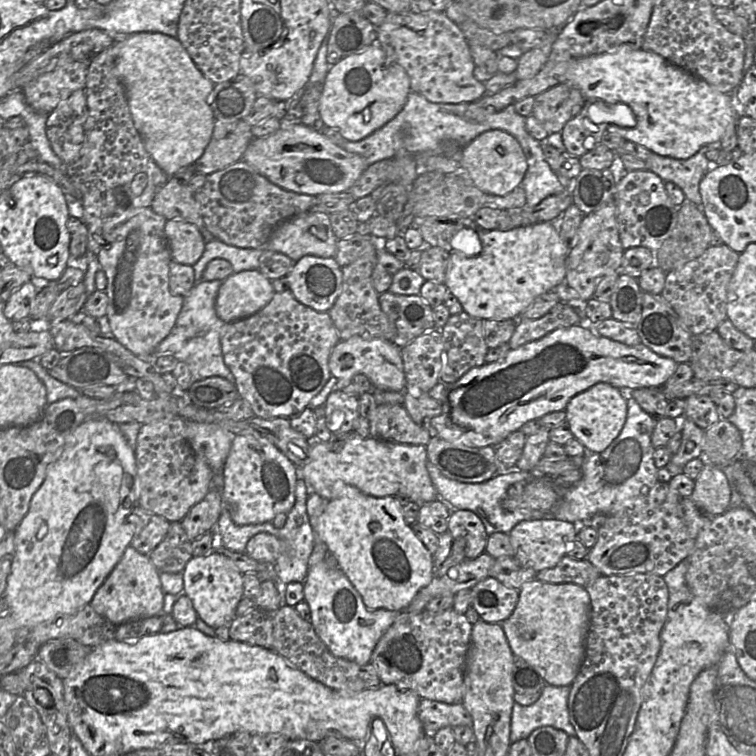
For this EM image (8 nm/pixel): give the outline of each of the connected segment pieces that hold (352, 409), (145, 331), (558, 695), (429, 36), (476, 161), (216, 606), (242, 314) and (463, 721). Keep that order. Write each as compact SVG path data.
M336 389L328 395L324 409L326 425L333 435L353 432L354 422L360 416L357 397Z
M150 207L138 209L135 215L112 231L109 242L96 255L107 278L104 291L108 298L106 317L112 338L140 359L152 359L157 345L173 329L183 304L184 296L173 295L169 289L169 264L172 259L164 234L166 220Z
M546 685L539 699L530 706L514 703L511 715L510 742L528 739L537 728L551 726L576 736L570 722L568 698L570 687Z
M413 10L405 13L388 12L377 28L377 40L387 56L399 64L410 77L411 90L433 103L460 104L480 100L486 94L485 84L474 76L475 64L470 54L469 43L461 28L444 12Z
M490 130L482 133L462 147L456 157L478 189L497 196L504 196L520 186L528 168L520 143L514 136L503 130Z
M214 551L208 556L193 557L183 572L183 594L192 602L198 618L217 629L228 626L236 616L236 608L243 598L243 574L222 552Z
M259 270L234 272L221 283L215 311L224 323L239 321L264 308L274 294L271 281Z
M420 699L418 717L422 723L425 735L434 737L443 727L459 725L472 728L473 721L469 712L460 704L447 704L429 699Z

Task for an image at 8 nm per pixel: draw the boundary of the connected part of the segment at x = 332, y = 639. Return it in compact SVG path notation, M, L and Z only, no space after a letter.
M317 493L308 494L306 500L307 514L313 531L313 551L309 557L308 574L303 582L304 599L310 608L310 622L318 637L336 657L343 658L359 665L370 663L371 656L378 641L386 630L403 614L418 614L425 610L427 603L433 598L419 593L403 610L390 611L378 609L369 611L347 576L338 568L327 566L324 557L327 546L323 536L323 512L327 500Z

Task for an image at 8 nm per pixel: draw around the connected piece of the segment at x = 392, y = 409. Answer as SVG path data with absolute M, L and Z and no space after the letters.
M378 405L368 421L372 438L424 446L431 439L430 433L412 420L403 405Z

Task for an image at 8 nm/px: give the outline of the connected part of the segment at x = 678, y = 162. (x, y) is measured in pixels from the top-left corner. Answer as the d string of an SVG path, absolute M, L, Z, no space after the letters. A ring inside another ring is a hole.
M703 146L689 159L675 159L652 153L645 161L646 170L657 174L665 182L673 182L679 186L686 201L690 201L702 210L702 197L699 191L700 182L712 169L712 164L706 157L707 146Z

